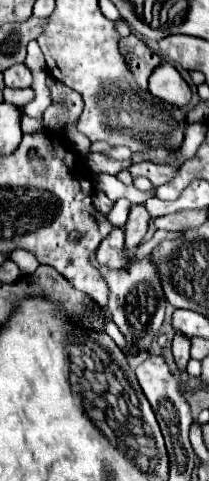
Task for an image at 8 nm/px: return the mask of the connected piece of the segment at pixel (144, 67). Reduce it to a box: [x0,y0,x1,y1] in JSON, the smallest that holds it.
[119,34,161,90]

